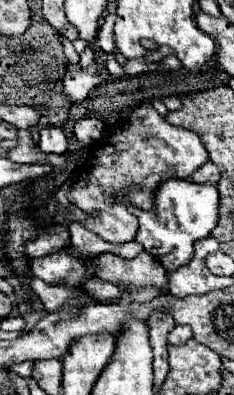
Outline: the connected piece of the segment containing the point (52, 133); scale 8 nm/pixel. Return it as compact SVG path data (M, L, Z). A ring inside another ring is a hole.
M44 127L40 131L40 149L44 153L64 153L68 149L68 141L62 127Z

